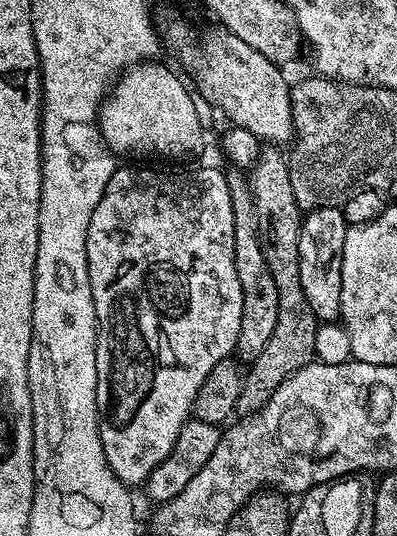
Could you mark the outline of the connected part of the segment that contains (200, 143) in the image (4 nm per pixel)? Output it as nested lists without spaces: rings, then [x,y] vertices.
[[[138,62],[121,73],[112,85],[111,91],[101,101],[101,110],[97,114],[96,122],[101,127],[101,137],[105,139],[105,145],[109,147],[110,152],[118,157],[158,156],[161,160],[196,161],[193,159],[205,148],[207,132],[201,126],[199,116],[195,112],[194,93],[185,89],[186,81],[180,75],[177,77],[171,69],[157,63]]]

